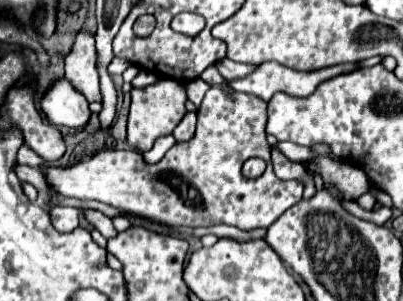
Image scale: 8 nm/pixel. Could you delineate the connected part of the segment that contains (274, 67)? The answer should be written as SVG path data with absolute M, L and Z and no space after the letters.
M263 62L247 74L245 78L233 80L231 88L237 92L247 92L263 98L265 102L275 94L275 92L285 92L291 96L309 96L321 82L327 78L347 74L351 70L357 70L359 64L339 64L323 70L313 70L313 72L297 72L291 68L281 66L279 62Z

